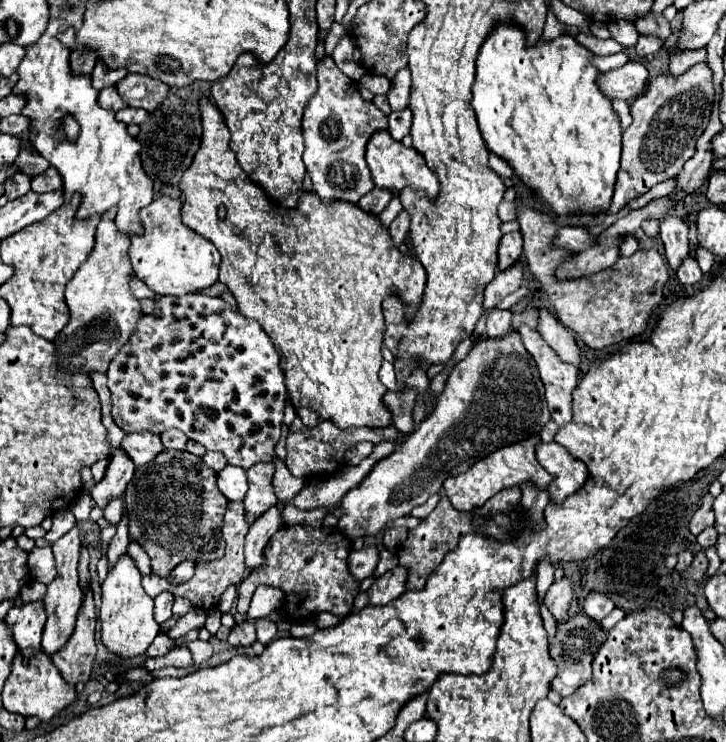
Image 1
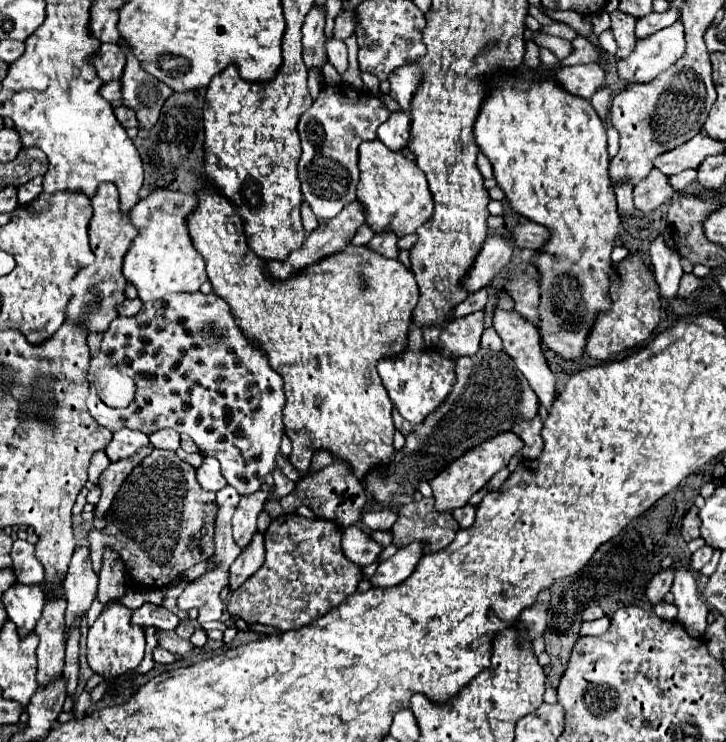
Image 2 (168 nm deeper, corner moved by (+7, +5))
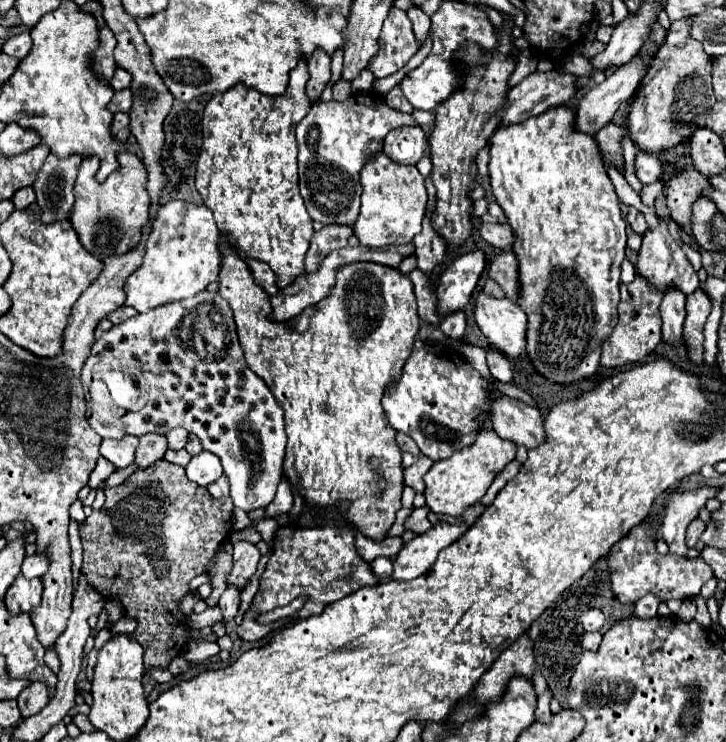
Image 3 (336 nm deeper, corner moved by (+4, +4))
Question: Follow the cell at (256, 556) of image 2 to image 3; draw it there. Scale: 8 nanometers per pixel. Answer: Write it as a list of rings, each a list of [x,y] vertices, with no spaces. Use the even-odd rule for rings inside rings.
[[[227,587],[219,599],[219,607],[223,611],[223,621],[225,623],[233,621],[233,617],[237,615],[237,609],[239,609],[239,589]]]

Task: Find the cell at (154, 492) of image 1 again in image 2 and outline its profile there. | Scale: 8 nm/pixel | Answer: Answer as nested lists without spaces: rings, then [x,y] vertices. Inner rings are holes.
[[[154,448],[122,484],[108,512],[106,528],[88,534],[94,570],[100,572],[102,548],[110,546],[120,554],[128,576],[136,584],[164,588],[184,570],[206,562],[214,554],[216,510],[214,492],[200,488],[196,468],[180,460],[172,450]]]

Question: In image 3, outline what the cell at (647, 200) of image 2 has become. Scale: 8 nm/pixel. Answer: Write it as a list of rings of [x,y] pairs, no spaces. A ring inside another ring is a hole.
[[[631,207],[629,209],[629,213],[627,213],[627,223],[629,223],[629,227],[635,231],[635,233],[645,233],[645,229],[647,229],[647,223],[645,223],[645,217],[635,209],[635,207]]]

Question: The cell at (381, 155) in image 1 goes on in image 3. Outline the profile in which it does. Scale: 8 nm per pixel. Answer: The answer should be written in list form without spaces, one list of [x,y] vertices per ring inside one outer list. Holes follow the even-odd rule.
[[[379,153],[361,171],[361,213],[353,227],[355,237],[363,247],[387,247],[411,243],[417,233],[421,233],[421,221],[425,217],[427,191],[423,185],[423,175],[413,165],[393,163],[385,153]]]

